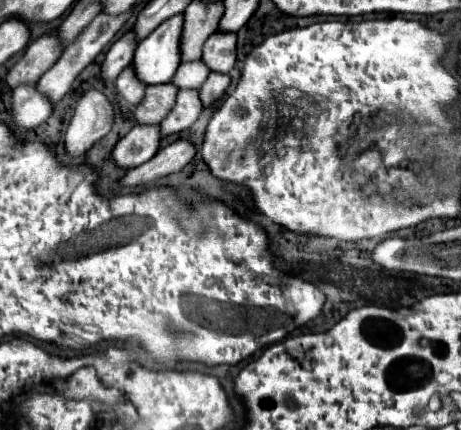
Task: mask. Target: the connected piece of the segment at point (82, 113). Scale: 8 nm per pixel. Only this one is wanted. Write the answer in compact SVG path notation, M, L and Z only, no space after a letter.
M88 89L74 109L74 117L66 131L66 151L72 157L84 155L100 137L104 137L114 123L114 109L104 93Z

